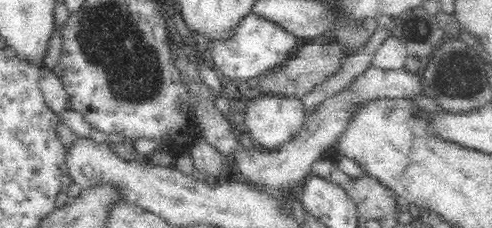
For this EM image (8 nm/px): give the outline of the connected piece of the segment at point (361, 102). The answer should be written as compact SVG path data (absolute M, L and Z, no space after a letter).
M371 65L341 92L325 98L316 106L314 113L306 114L301 131L279 147L277 151L262 152L260 149L255 149L254 146L236 148L232 153L234 176L250 181L269 192L289 188L311 175L313 163L323 160L323 153L327 153L331 147L337 145L341 134L353 125L355 115L363 106L376 99L412 99L420 94L422 94L421 79L417 73L408 71L406 68L384 70Z

